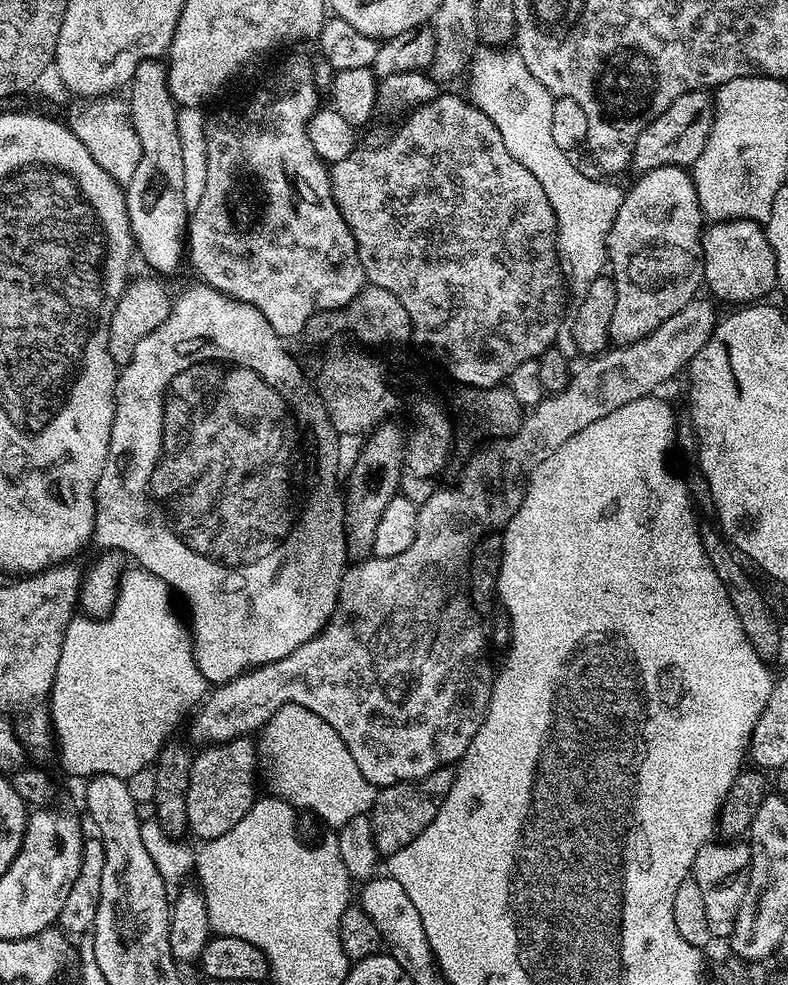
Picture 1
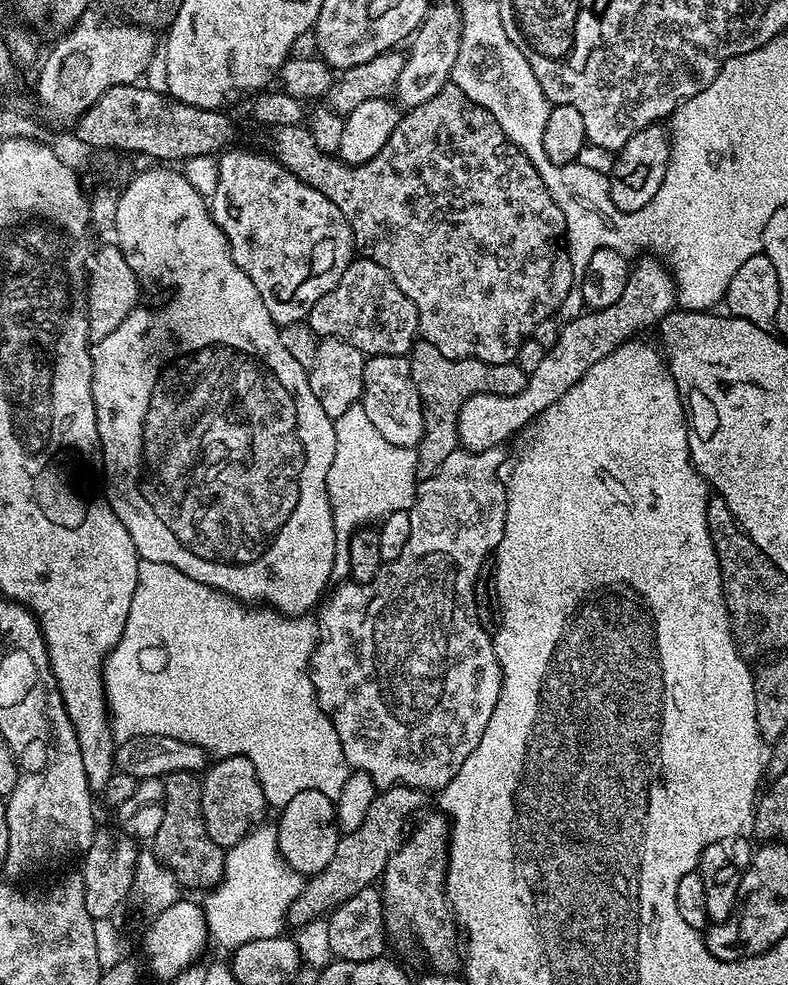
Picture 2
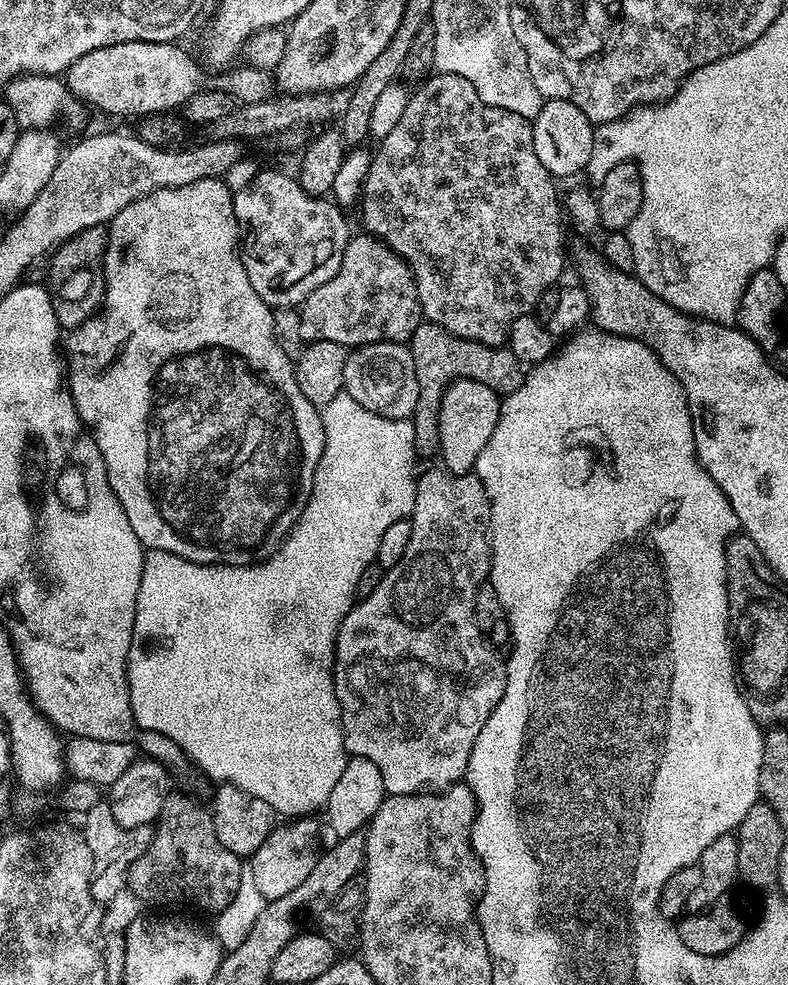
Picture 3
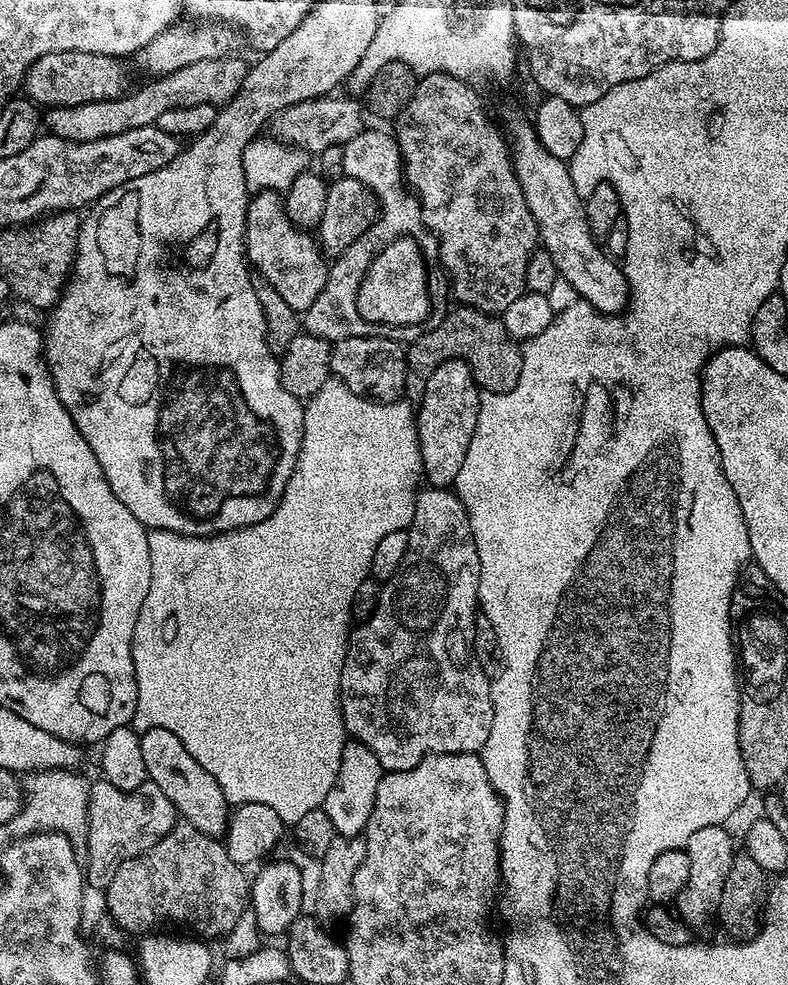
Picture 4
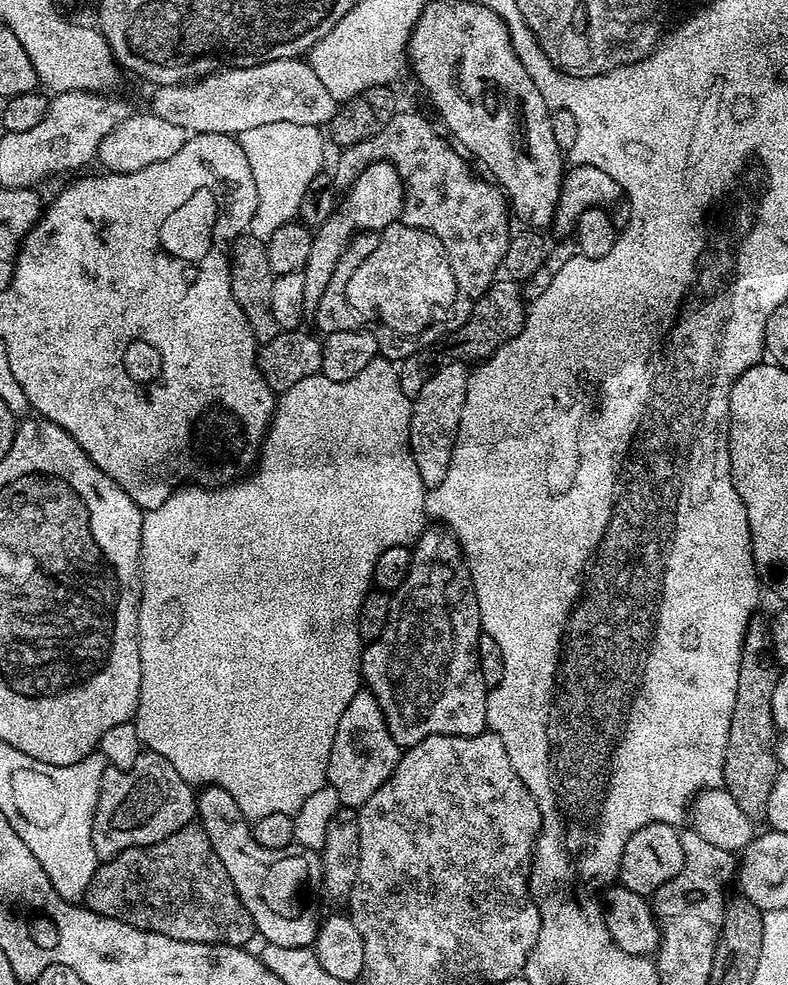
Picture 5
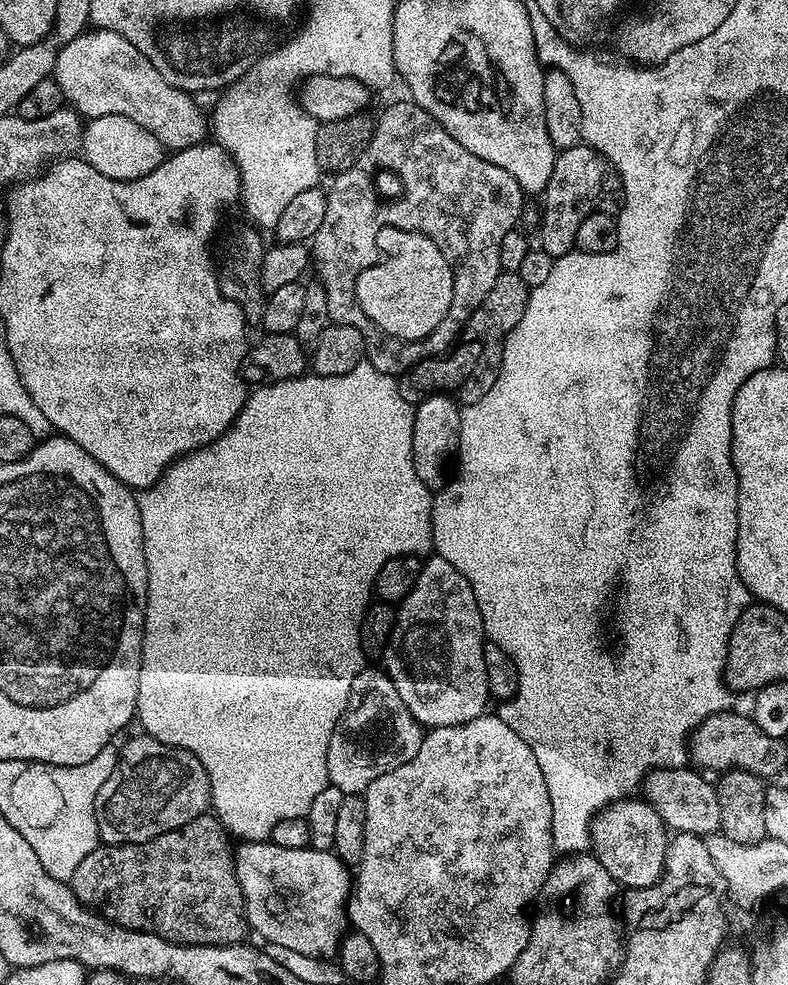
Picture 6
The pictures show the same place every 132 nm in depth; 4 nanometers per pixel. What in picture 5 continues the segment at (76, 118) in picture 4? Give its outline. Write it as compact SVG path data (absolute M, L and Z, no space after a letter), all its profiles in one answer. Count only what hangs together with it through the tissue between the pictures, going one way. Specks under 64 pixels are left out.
M303 59L275 60L245 68L225 67L195 82L157 87L150 111L158 118L182 126L190 134L226 134L236 136L254 126L270 122L294 122L298 126L331 125L338 107L314 74L311 63Z

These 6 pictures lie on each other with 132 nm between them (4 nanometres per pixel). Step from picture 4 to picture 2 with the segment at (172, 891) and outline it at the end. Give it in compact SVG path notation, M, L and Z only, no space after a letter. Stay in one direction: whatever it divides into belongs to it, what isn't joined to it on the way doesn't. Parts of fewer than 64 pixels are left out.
M175 772L169 776L163 777L165 790L165 810L163 811L162 826L158 827L158 832L150 841L150 848L156 853L157 858L176 876L177 882L185 889L188 888L208 888L204 890L215 889L216 884L224 876L224 854L225 849L218 846L218 842L214 842L214 838L210 838L210 834L206 834L206 822L202 818L202 790L200 789L200 780L195 772Z

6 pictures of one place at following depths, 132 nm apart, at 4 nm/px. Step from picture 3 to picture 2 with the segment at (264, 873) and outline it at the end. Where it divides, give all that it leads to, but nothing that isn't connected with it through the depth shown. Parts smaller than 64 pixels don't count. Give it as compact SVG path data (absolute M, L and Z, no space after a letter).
M304 790L279 811L276 820L276 834L280 856L295 872L303 876L313 876L330 864L337 850L340 831L336 820L335 801L318 790Z

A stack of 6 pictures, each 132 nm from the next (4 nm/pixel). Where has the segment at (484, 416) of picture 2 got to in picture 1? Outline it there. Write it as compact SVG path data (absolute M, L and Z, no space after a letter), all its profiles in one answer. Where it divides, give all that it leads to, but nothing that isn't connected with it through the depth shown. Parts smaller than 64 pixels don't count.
M667 164L661 168L655 168L649 172L643 173L639 177L640 180L632 189L624 192L624 200L618 206L618 214L614 218L614 222L610 226L610 234L608 235L608 259L610 261L610 277L617 286L617 302L615 303L614 316L611 329L611 343L619 346L621 344L633 344L642 338L646 338L654 330L658 330L658 326L662 326L662 322L666 322L666 318L674 318L674 314L678 314L682 310L682 306L686 306L692 300L697 299L699 288L704 284L704 261L702 259L702 233L706 227L704 219L704 211L698 202L698 190L692 181L692 173L687 167L677 166L675 164Z

